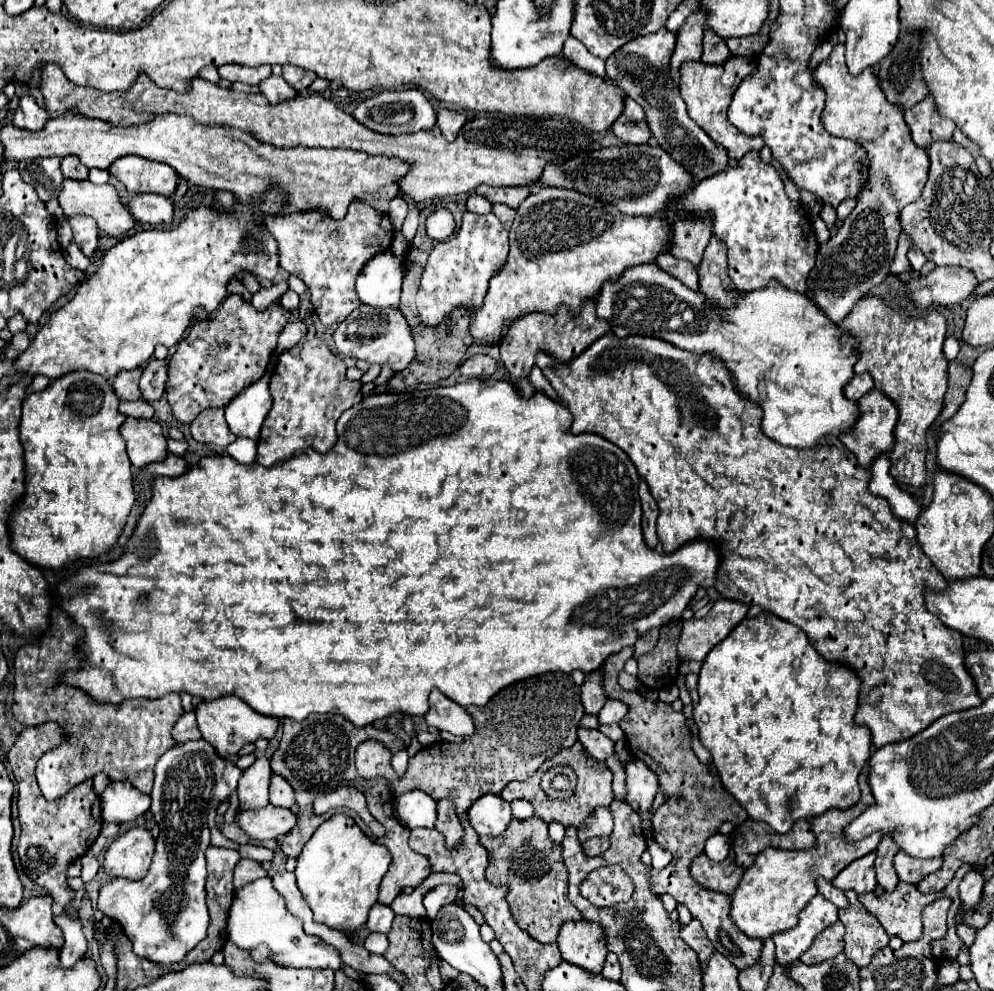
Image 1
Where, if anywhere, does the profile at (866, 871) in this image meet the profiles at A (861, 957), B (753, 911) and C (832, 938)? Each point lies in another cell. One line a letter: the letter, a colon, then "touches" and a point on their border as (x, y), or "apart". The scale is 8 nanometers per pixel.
A: touches (853, 890)
B: touches (851, 862)
C: apart

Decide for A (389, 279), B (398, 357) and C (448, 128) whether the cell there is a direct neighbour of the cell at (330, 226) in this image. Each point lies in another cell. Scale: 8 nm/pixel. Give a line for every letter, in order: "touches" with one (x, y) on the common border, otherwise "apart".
A: touches (359, 273)
B: touches (348, 314)
C: apart

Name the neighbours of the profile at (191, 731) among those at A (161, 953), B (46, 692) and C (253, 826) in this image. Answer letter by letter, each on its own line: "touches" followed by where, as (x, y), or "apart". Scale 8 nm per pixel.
A: touches (188, 740)
B: touches (173, 727)
C: apart

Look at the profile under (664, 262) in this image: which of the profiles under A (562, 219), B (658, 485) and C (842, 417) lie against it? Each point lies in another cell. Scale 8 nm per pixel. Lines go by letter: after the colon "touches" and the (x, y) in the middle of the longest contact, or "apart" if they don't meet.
A: touches (659, 254)
B: apart
C: touches (674, 276)

